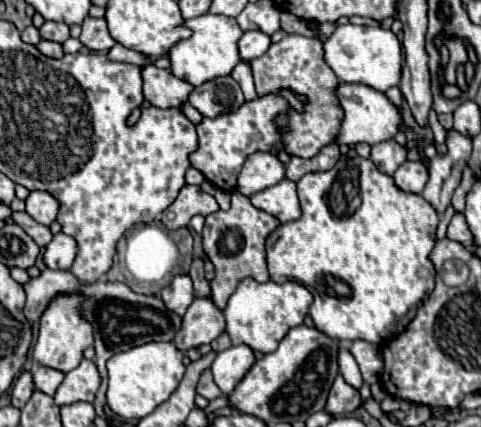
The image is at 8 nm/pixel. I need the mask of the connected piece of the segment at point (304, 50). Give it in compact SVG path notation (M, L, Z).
M285 35L279 43L273 43L265 55L253 59L251 69L259 95L277 93L279 89L291 89L307 95L309 99L305 105L305 113L297 113L295 109L291 109L289 115L277 117L279 127L283 131L285 151L289 155L309 159L315 157L323 145L337 139L341 127L341 105L337 105L337 97L329 93L329 85L337 85L339 79L333 77L333 71L325 65L319 39L309 39L303 35Z

